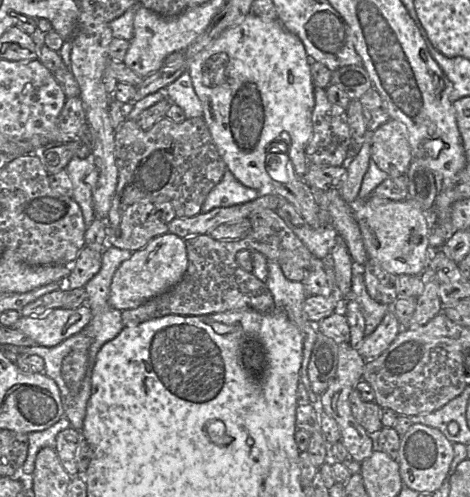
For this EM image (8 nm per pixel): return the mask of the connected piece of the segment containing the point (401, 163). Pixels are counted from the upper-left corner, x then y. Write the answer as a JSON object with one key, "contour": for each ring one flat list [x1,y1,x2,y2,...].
{"contour":[[389,119,369,134,371,159,389,177,407,174,413,160,406,126]]}

